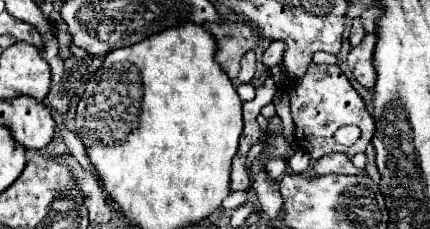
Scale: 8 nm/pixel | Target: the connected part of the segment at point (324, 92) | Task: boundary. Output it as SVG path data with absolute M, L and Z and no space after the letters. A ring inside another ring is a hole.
M311 64L307 68L307 74L299 80L299 86L295 86L291 92L291 114L295 122L295 144L307 152L313 160L319 160L325 154L331 152L343 152L347 158L353 158L359 152L365 152L367 144L373 138L375 124L371 114L367 112L367 106L359 92L351 86L349 78L339 70L339 66L329 66L329 64ZM355 124L361 128L361 136L353 146L341 146L333 140L335 128Z

